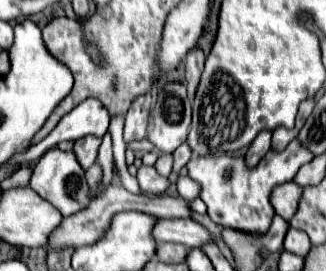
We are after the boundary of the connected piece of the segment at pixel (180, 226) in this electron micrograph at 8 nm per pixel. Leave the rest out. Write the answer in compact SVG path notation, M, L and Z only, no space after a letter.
M156 219L152 237L156 243L182 243L190 249L200 249L204 243L216 241L200 223L192 219Z

